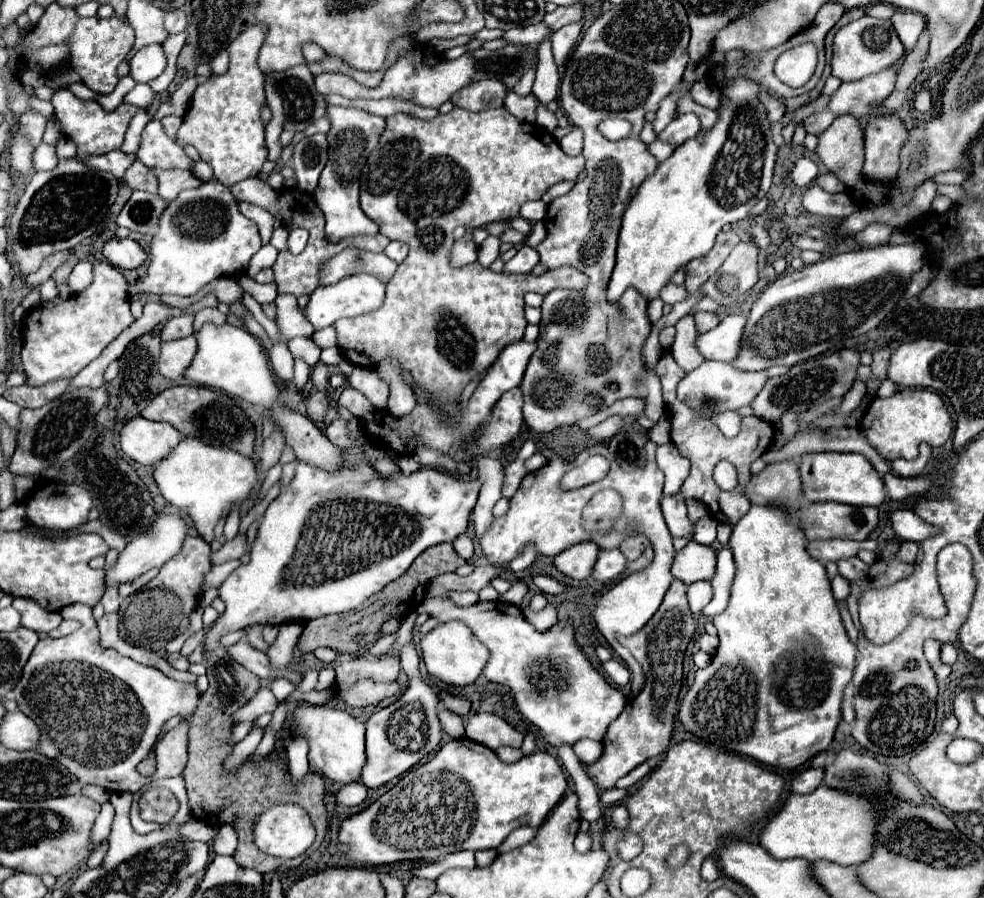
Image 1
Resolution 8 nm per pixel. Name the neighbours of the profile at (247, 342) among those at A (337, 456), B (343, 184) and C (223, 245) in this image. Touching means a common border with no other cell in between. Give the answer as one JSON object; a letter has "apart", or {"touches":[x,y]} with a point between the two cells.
{"A":{"touches":[272,407]},"B":"apart","C":"apart"}

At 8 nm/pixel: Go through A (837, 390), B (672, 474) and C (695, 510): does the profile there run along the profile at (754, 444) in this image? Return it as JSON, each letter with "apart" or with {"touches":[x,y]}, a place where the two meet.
{"A":{"touches":[764,420]},"B":{"touches":[689,462]},"C":{"touches":[700,500]}}

